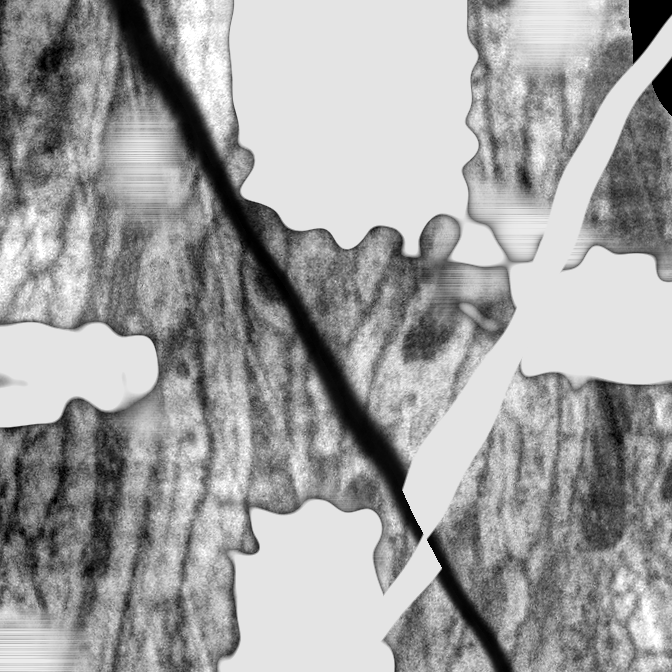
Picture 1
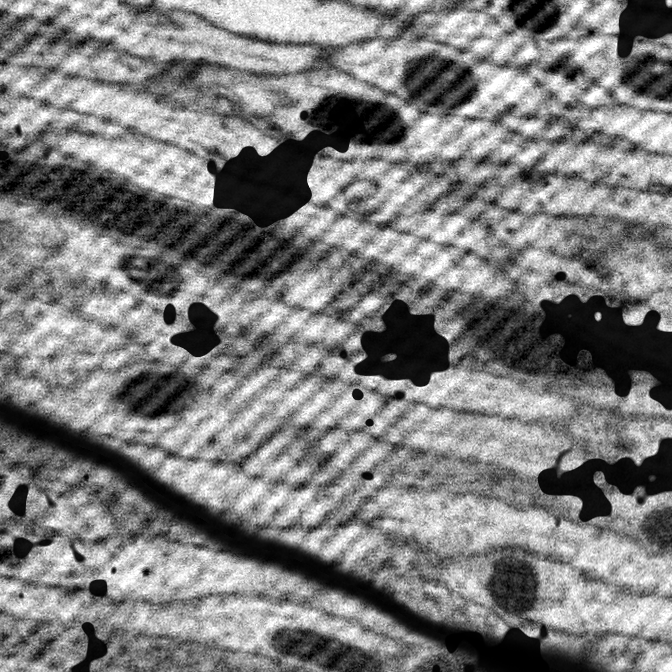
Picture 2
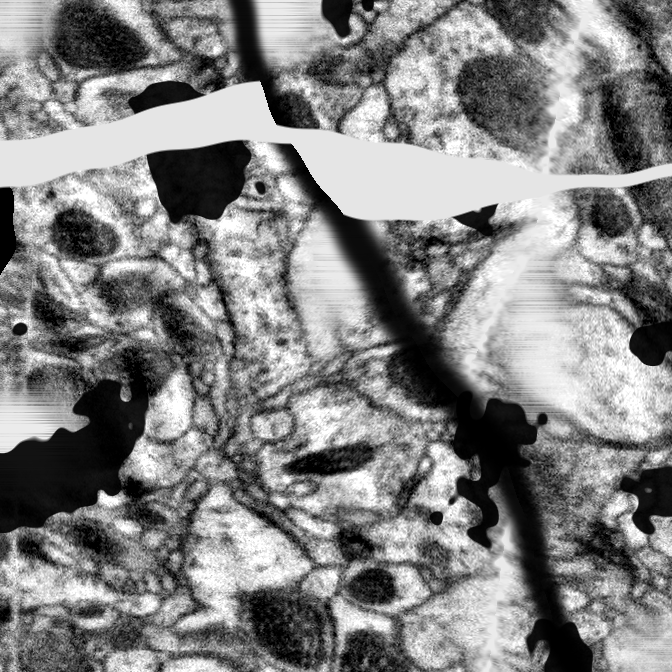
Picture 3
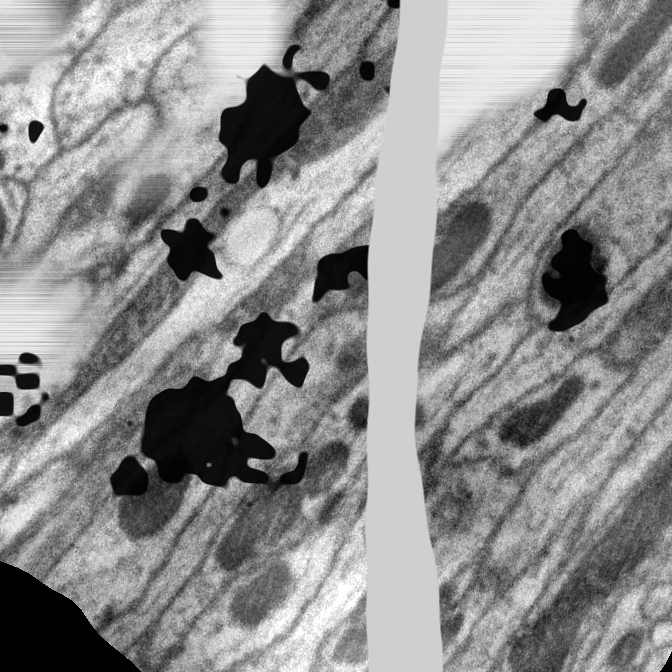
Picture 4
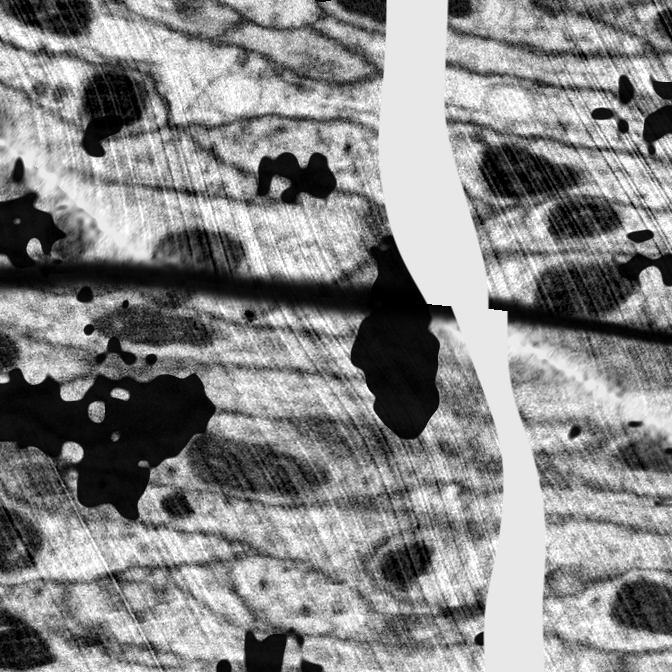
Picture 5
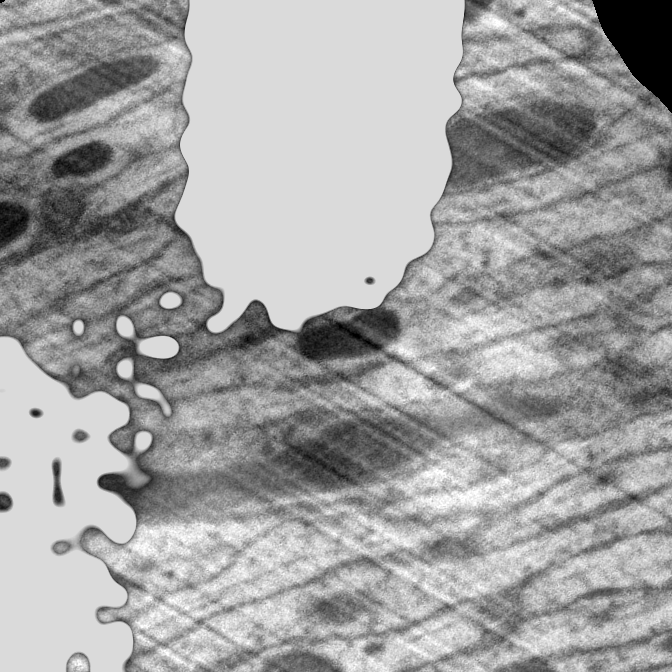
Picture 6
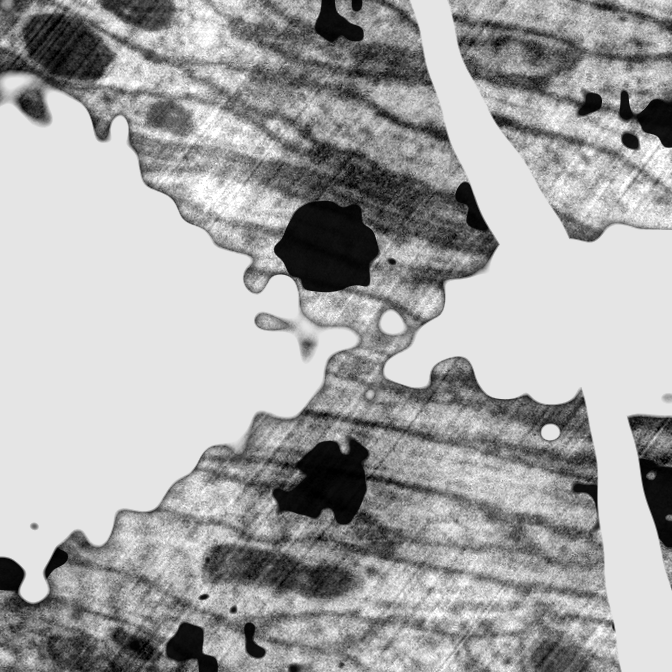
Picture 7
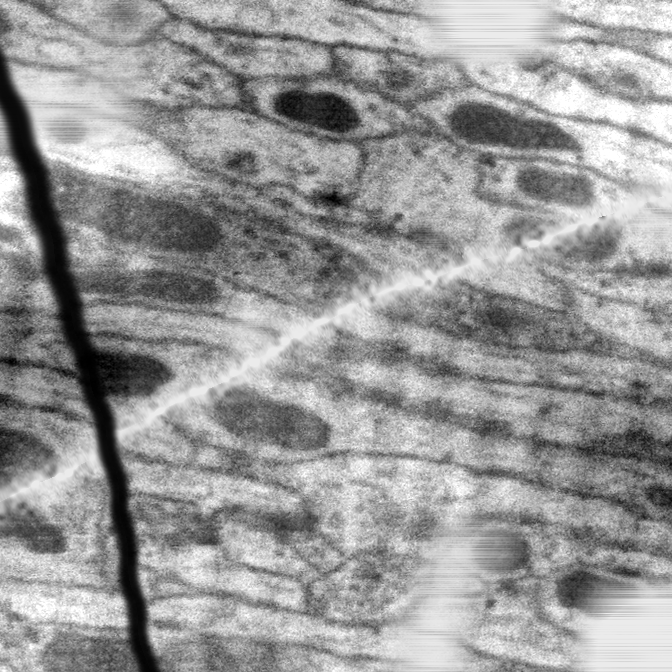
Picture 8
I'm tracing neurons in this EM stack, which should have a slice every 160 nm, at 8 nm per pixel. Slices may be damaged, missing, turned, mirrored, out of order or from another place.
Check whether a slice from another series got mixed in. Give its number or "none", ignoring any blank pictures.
3

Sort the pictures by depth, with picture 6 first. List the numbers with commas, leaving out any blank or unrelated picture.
6, 2, 8, 5, 4, 1, 7

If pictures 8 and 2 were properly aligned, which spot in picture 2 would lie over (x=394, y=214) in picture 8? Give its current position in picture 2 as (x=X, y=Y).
(x=427, y=220)

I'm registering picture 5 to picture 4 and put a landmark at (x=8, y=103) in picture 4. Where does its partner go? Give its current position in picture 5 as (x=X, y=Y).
(x=238, y=79)

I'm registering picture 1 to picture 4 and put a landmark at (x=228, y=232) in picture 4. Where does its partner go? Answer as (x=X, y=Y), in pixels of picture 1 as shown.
(x=139, y=310)

